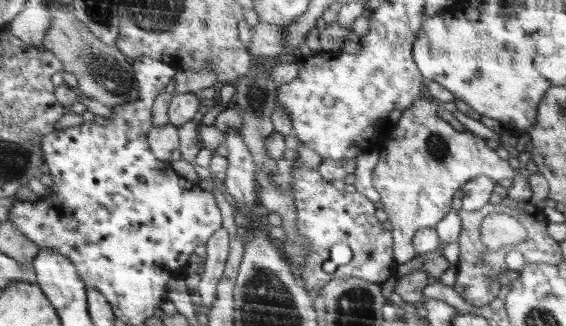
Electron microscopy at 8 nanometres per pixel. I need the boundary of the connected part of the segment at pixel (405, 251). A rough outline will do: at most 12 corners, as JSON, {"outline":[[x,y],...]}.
{"outline":[[426,88],[385,137],[372,183],[399,265],[475,177],[515,178]]}

